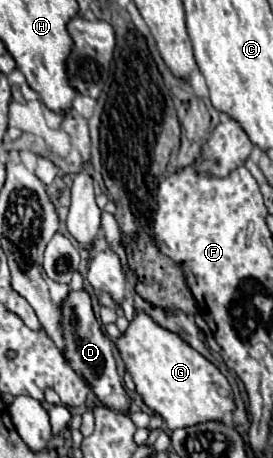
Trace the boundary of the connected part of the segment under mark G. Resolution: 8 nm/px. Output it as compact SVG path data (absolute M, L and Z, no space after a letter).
M137 313L125 335L119 337L115 345L137 385L137 393L149 409L163 417L167 431L207 421L223 421L225 413L235 411L233 389L225 375L183 339L179 339L179 335L159 327L149 315Z

